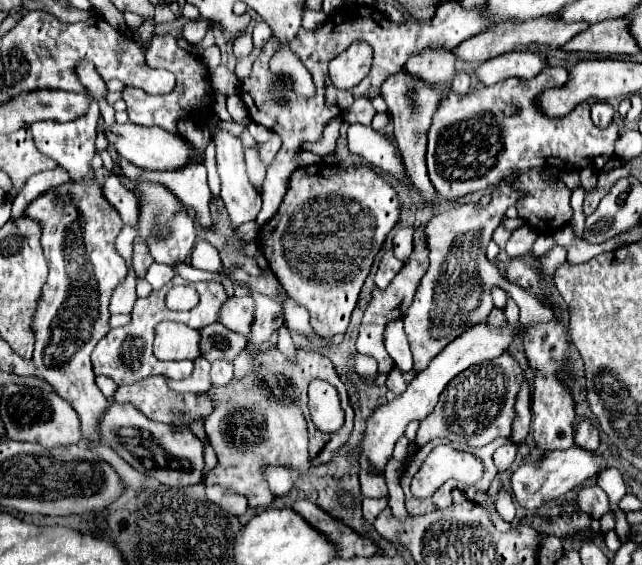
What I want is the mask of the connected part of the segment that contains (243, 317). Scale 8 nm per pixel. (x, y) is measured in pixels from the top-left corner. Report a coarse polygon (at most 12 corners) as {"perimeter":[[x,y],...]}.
{"perimeter":[[251,295],[229,297],[217,321],[249,335],[255,313]]}

